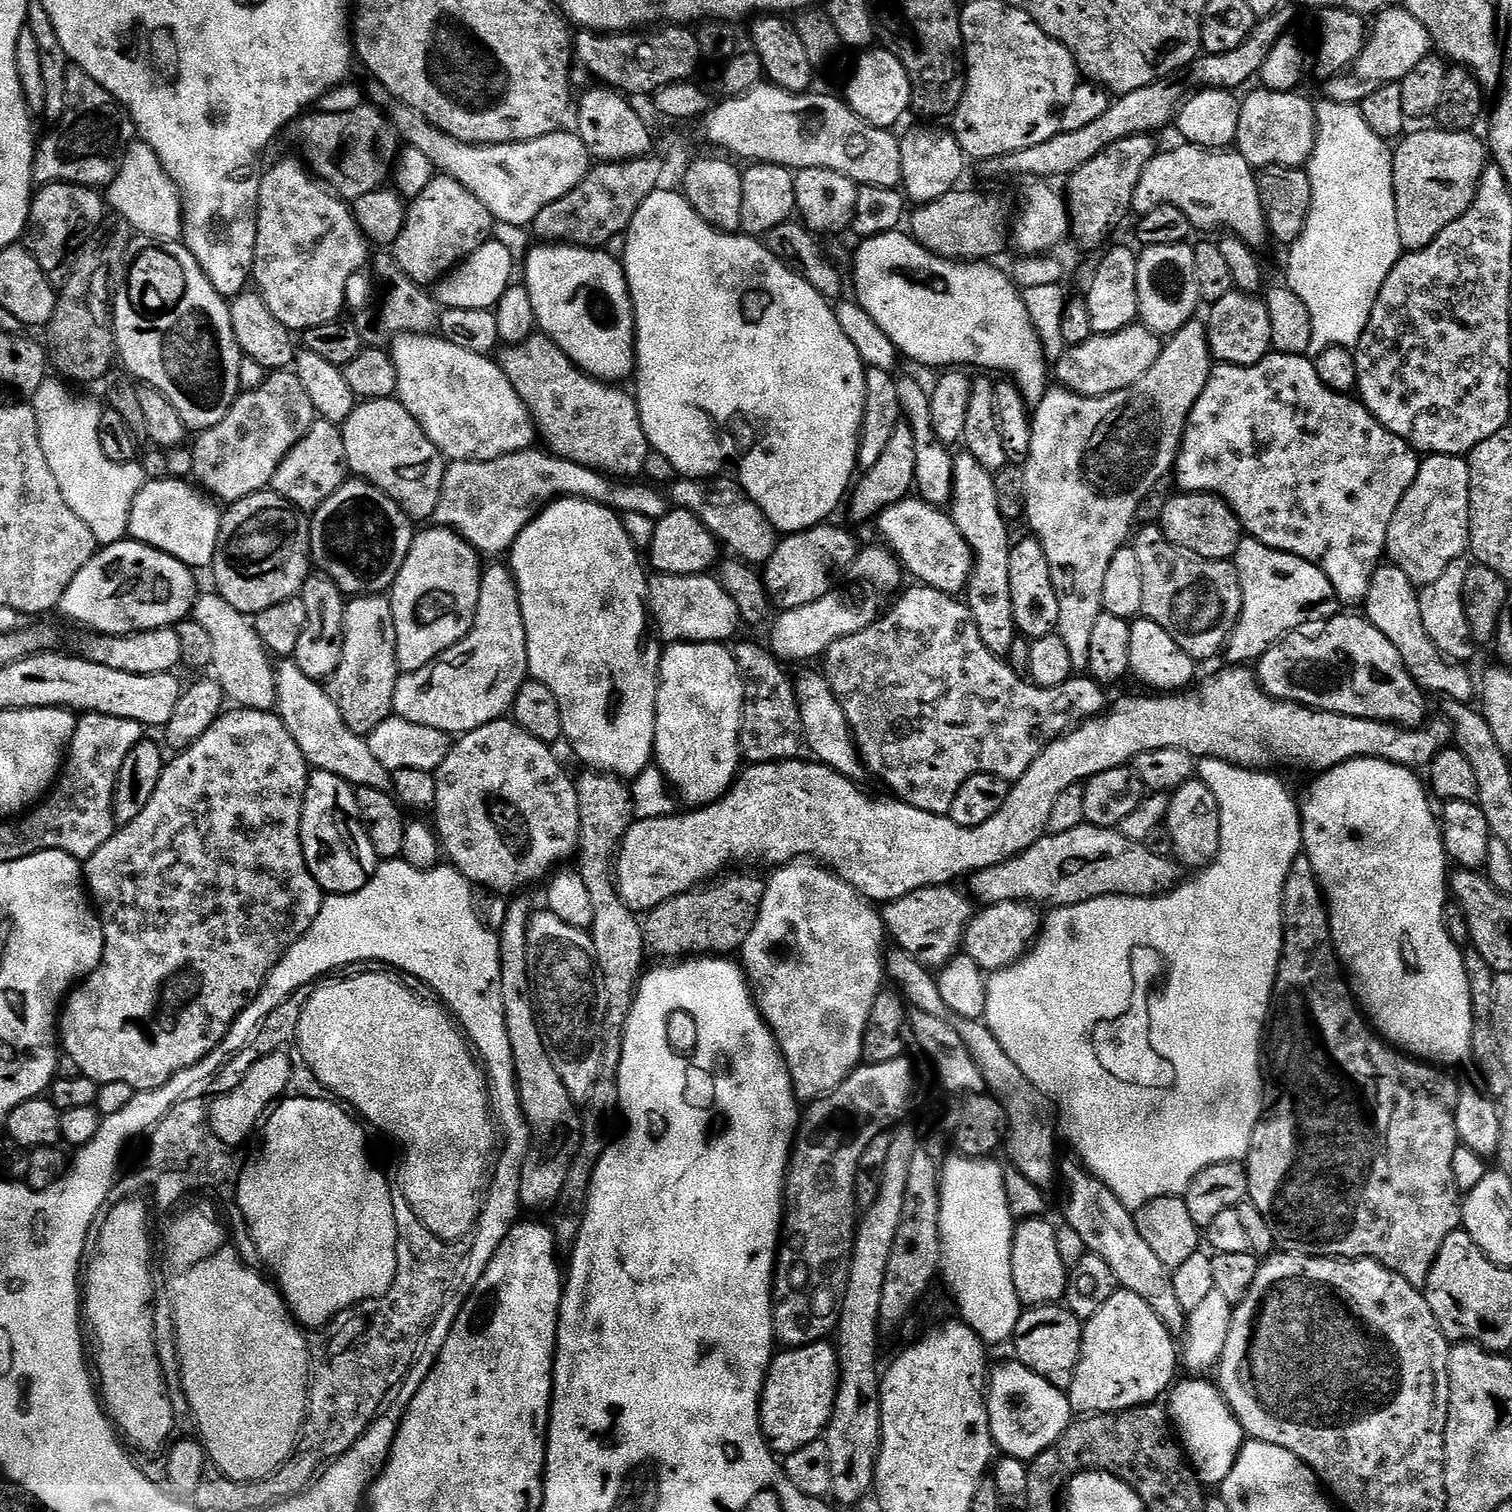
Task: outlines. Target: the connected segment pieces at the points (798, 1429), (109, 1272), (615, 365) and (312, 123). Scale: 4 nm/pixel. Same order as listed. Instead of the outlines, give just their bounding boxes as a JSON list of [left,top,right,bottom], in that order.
[[760,1342,838,1457],[82,1199,178,1452],[522,242,636,382],[295,102,402,202]]

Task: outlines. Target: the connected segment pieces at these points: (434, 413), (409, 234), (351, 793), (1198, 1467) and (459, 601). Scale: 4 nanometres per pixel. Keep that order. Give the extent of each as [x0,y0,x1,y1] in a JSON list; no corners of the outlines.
[[390,334,538,463],[394,186,494,286],[300,771,378,896],[1166,1378,1246,1486],[390,527,482,673]]

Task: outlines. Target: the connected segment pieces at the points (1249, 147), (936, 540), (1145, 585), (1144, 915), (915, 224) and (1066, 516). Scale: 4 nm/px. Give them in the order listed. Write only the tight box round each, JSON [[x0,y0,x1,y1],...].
[[1235,90,1316,170],[876,496,973,595],[1131,526,1242,662],[984,759,1304,1210],[910,190,1010,262],[1022,318,1213,669]]

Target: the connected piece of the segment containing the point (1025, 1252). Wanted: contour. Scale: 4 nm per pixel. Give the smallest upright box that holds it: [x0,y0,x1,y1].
[1012,1218,1069,1308]

